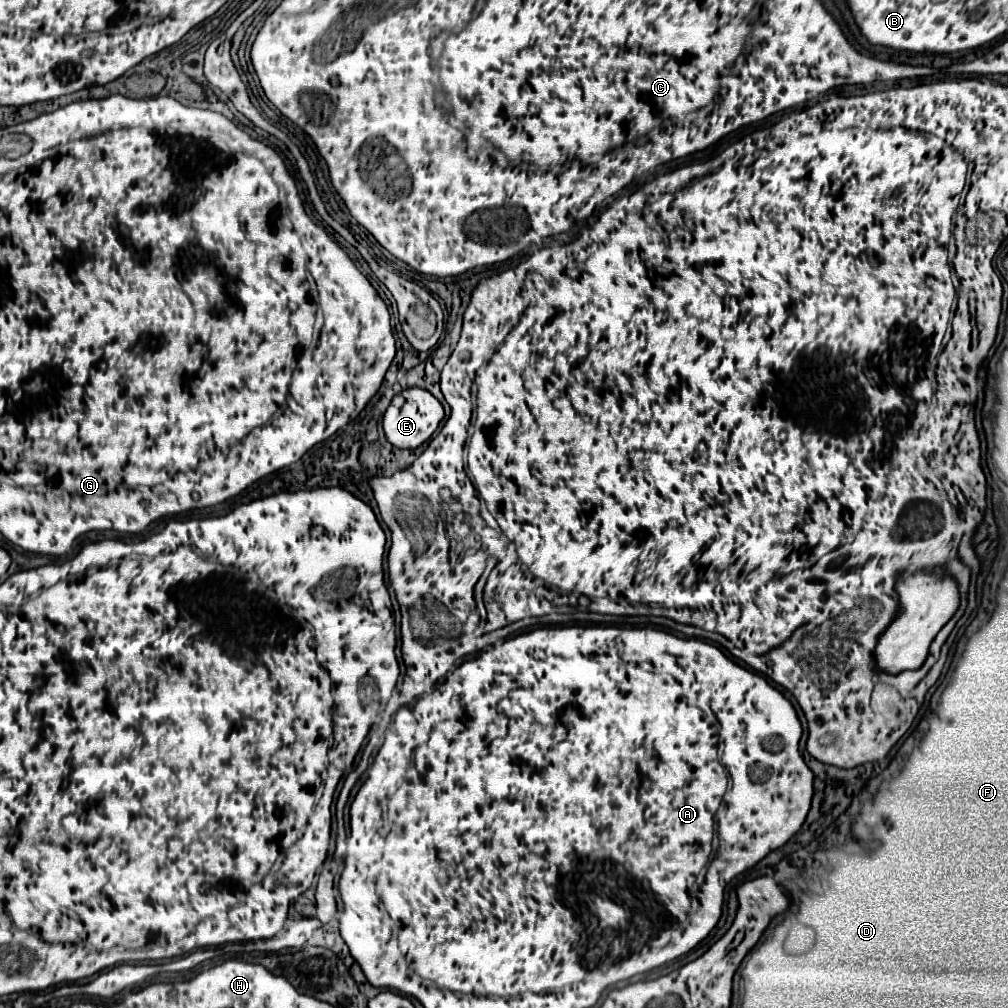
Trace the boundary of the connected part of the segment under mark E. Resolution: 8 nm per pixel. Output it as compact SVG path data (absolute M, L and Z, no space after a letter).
M406 388L390 400L390 404L384 412L382 426L384 426L386 440L392 446L396 446L396 448L418 448L420 444L424 444L436 432L442 418L444 418L444 408L428 390Z

